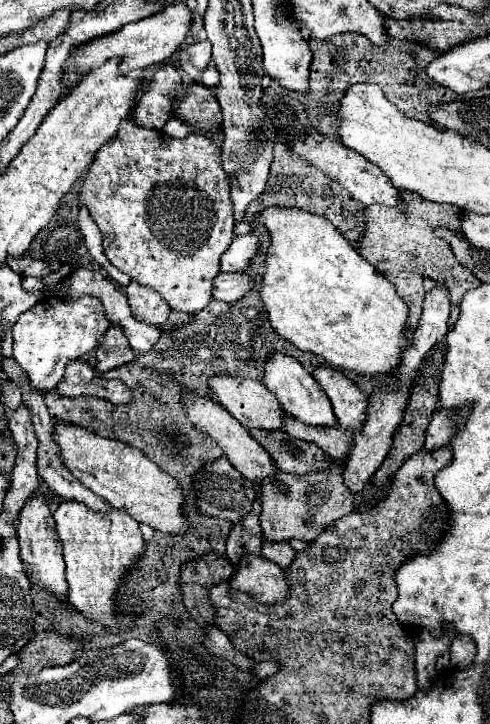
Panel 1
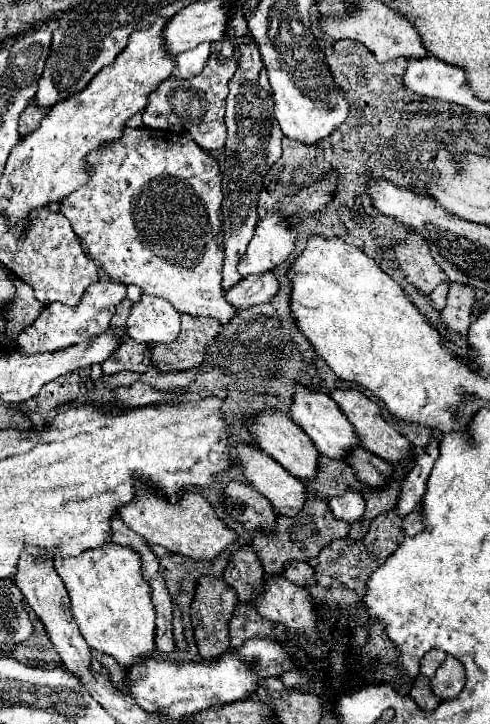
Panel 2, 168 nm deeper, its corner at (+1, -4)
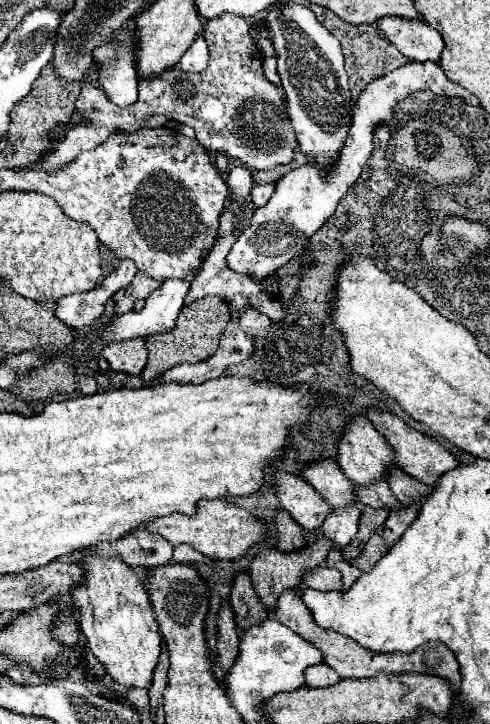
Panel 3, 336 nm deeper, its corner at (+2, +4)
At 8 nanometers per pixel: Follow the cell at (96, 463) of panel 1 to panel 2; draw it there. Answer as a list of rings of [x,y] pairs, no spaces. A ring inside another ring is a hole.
[[[137,490],[137,498],[129,506],[121,506],[119,518],[137,534],[141,534],[151,544],[161,544],[169,552],[177,552],[189,558],[215,558],[221,554],[237,534],[229,530],[213,512],[211,504],[199,492],[185,492],[177,502],[169,502],[161,498],[161,494],[153,494],[151,490]]]

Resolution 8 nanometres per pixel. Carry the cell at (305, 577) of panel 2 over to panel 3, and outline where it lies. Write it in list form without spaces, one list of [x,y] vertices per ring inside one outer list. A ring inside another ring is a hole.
[[[318,566],[312,574],[308,572],[304,578],[304,584],[308,588],[316,588],[322,592],[342,592],[342,574],[336,568],[328,568],[328,566]]]

